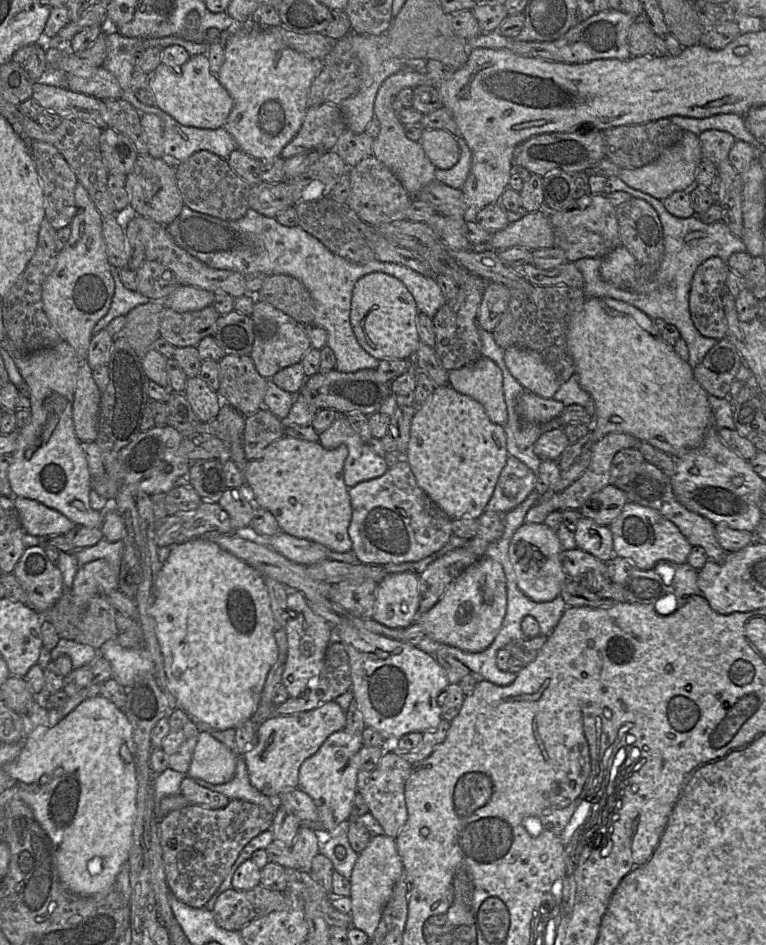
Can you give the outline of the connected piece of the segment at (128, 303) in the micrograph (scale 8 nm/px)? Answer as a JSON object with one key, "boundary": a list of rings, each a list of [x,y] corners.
{"boundary":[[[111,266],[111,273],[115,283],[111,306],[107,314],[95,324],[93,334],[104,329],[115,317],[126,315],[134,307],[150,301],[149,298],[141,294],[139,291],[131,291],[127,289],[119,277],[117,268]]]}

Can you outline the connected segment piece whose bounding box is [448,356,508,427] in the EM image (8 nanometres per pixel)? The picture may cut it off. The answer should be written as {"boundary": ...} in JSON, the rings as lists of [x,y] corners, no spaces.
{"boundary":[[[481,356],[475,362],[448,373],[449,385],[453,389],[481,403],[489,419],[504,427],[508,421],[508,412],[503,376],[494,361]]]}

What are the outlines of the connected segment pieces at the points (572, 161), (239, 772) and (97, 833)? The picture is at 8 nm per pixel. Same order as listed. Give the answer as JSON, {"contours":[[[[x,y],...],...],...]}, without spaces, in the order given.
{"contours":[[[[587,127],[572,132],[551,132],[532,136],[515,147],[511,163],[543,177],[553,171],[586,172],[605,157],[602,131]]],[[[239,753],[239,754],[236,754],[236,771],[235,771],[234,777],[233,777],[229,782],[222,783],[222,784],[212,784],[212,783],[209,783],[209,782],[205,781],[205,780],[202,780],[202,779],[200,779],[200,778],[193,778],[193,777],[191,777],[189,774],[187,774],[187,777],[192,778],[194,781],[196,781],[196,782],[197,782],[198,784],[200,784],[201,786],[204,786],[204,787],[206,787],[206,788],[208,788],[208,789],[211,789],[211,790],[213,790],[213,791],[217,791],[217,792],[220,792],[220,793],[226,795],[226,796],[227,796],[228,798],[230,798],[231,800],[232,800],[232,799],[239,799],[239,800],[245,800],[245,801],[249,801],[249,802],[252,802],[252,803],[261,805],[261,806],[263,806],[266,810],[268,810],[269,812],[271,812],[271,813],[274,814],[274,815],[275,815],[275,813],[276,813],[276,811],[277,811],[277,809],[278,809],[278,803],[277,803],[277,801],[276,801],[277,798],[272,798],[272,797],[269,797],[269,796],[267,796],[267,795],[261,793],[258,789],[256,789],[256,788],[251,784],[250,779],[249,779],[249,775],[248,775],[248,770],[247,770],[246,763],[245,763],[245,761],[244,761],[244,759],[243,759],[243,757],[242,757],[242,755],[241,755],[240,753]]],[[[100,695],[80,703],[72,712],[58,721],[54,726],[38,726],[31,734],[24,737],[23,747],[18,757],[3,767],[4,772],[15,781],[22,800],[31,808],[35,819],[51,838],[55,847],[59,878],[64,886],[73,893],[94,895],[113,890],[122,865],[128,861],[132,845],[133,826],[136,819],[136,796],[138,790],[137,772],[134,761],[136,745],[132,736],[132,726],[125,712],[119,709],[113,702]]]]}

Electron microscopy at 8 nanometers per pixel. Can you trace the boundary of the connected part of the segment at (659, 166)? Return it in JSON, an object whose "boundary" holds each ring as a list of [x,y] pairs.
{"boundary":[[[684,131],[682,139],[665,149],[655,161],[640,168],[621,168],[618,178],[633,189],[647,193],[656,199],[664,200],[677,191],[689,192],[695,184],[696,169],[702,160],[698,136],[690,131]]]}

